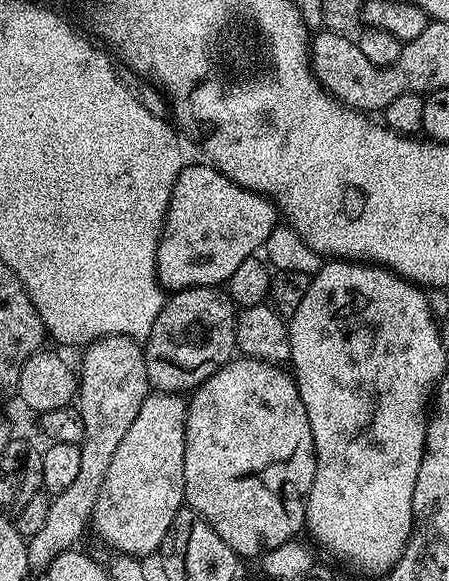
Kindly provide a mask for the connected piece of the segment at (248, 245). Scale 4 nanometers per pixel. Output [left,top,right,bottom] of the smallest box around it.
[156,163,280,293]

